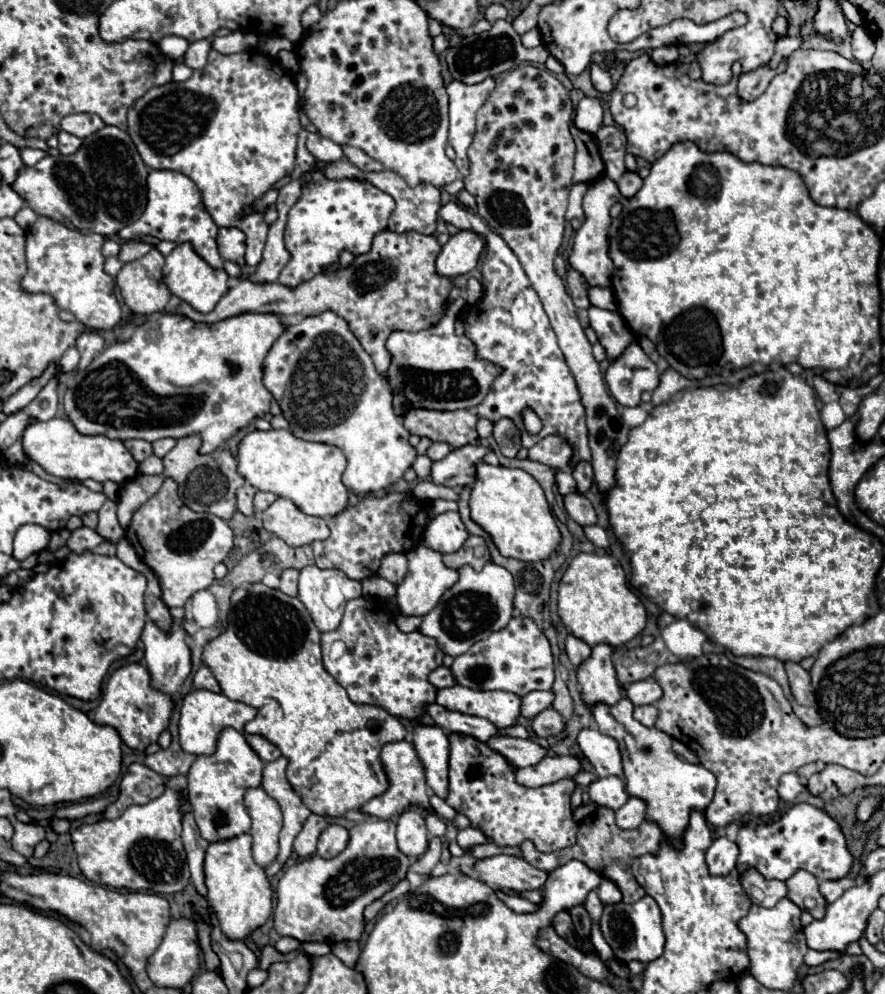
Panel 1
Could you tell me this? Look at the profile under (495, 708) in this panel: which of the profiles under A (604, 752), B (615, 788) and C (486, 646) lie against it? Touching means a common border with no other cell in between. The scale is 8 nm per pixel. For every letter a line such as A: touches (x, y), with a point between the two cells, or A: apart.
A: apart
B: apart
C: touches (488, 689)

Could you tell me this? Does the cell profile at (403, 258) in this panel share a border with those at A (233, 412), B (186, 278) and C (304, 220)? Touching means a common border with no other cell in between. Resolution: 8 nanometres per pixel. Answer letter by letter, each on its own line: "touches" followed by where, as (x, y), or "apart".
A: touches (226, 317)
B: touches (208, 311)
C: touches (306, 279)

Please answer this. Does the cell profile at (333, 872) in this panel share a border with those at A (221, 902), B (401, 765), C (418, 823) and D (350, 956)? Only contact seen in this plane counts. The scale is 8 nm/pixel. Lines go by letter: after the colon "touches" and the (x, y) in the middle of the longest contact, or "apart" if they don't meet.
A: touches (273, 905)
B: touches (382, 817)
C: touches (397, 844)
D: touches (343, 940)

